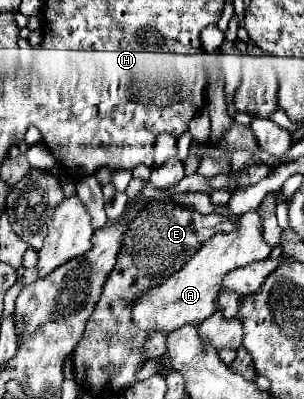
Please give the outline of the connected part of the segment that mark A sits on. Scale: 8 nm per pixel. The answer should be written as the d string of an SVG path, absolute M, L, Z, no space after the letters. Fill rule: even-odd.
M249 211L239 217L239 225L233 233L217 233L203 243L203 247L165 283L149 289L145 295L135 299L131 307L131 321L139 331L161 331L171 333L183 325L199 325L203 319L215 313L215 299L219 295L223 277L235 267L243 267L253 261L267 259L271 247L263 241L261 217L257 211Z

